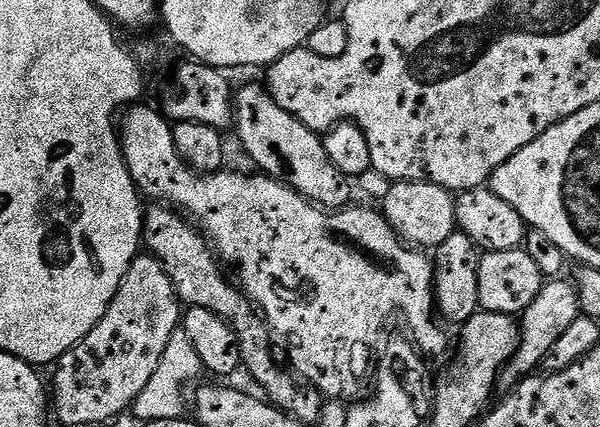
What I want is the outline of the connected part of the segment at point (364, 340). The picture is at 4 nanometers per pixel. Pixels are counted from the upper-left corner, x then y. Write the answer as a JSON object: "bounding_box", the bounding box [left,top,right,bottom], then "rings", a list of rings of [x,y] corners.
{"bounding_box":[120,105,446,400],"rings":[[[142,105],[129,107],[120,118],[122,159],[135,186],[145,197],[147,194],[154,198],[150,200],[155,203],[189,215],[197,229],[212,243],[217,257],[223,263],[238,265],[238,274],[242,277],[240,286],[246,297],[264,315],[271,331],[275,335],[283,334],[290,341],[293,369],[303,379],[306,377],[320,393],[327,394],[327,399],[358,400],[367,393],[374,345],[386,321],[397,314],[406,321],[411,330],[409,333],[423,355],[445,352],[446,334],[434,323],[436,299],[431,255],[403,242],[381,209],[374,207],[373,210],[370,204],[351,204],[327,212],[298,194],[285,181],[263,172],[233,174],[229,168],[213,174],[195,172],[178,154],[173,125],[152,107]]]}

